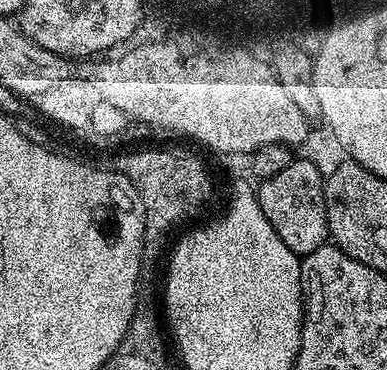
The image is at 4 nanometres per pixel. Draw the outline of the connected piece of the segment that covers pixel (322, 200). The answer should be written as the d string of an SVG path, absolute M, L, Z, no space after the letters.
M292 160L284 172L276 172L276 176L265 179L257 187L256 193L264 216L268 216L268 224L276 228L276 236L280 236L280 240L284 240L294 254L311 254L327 241L326 187L317 161Z

